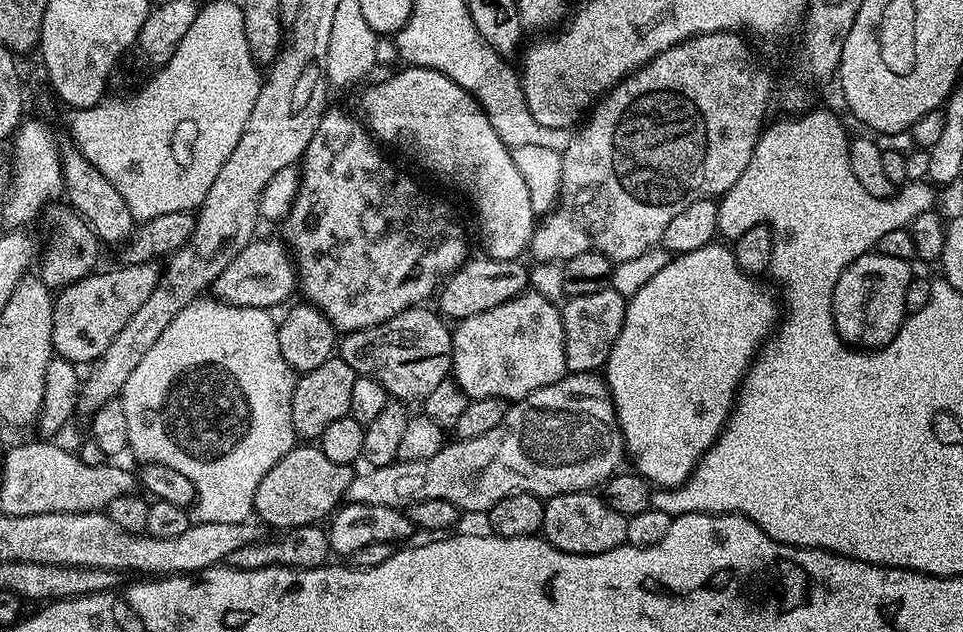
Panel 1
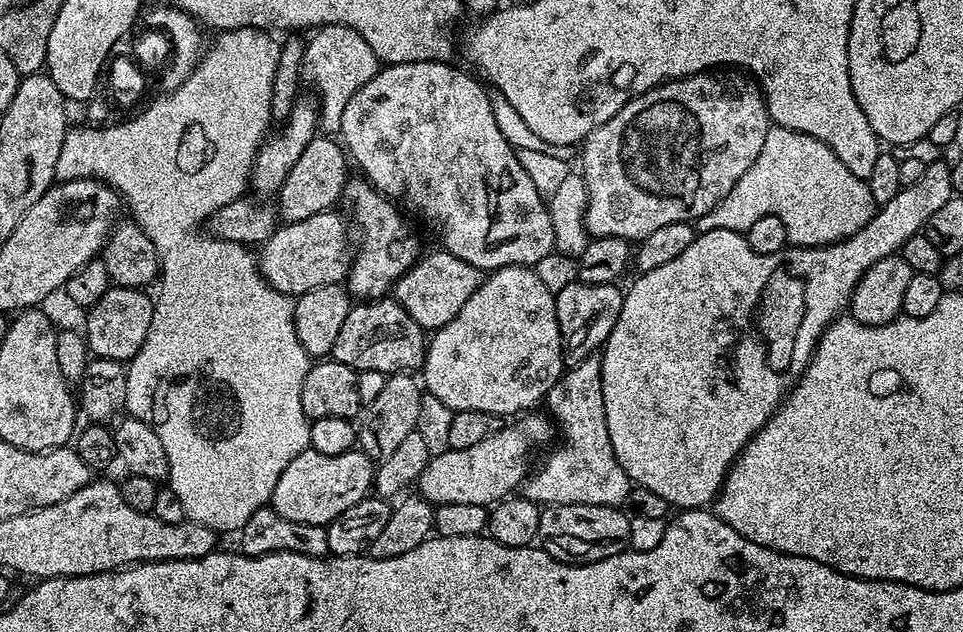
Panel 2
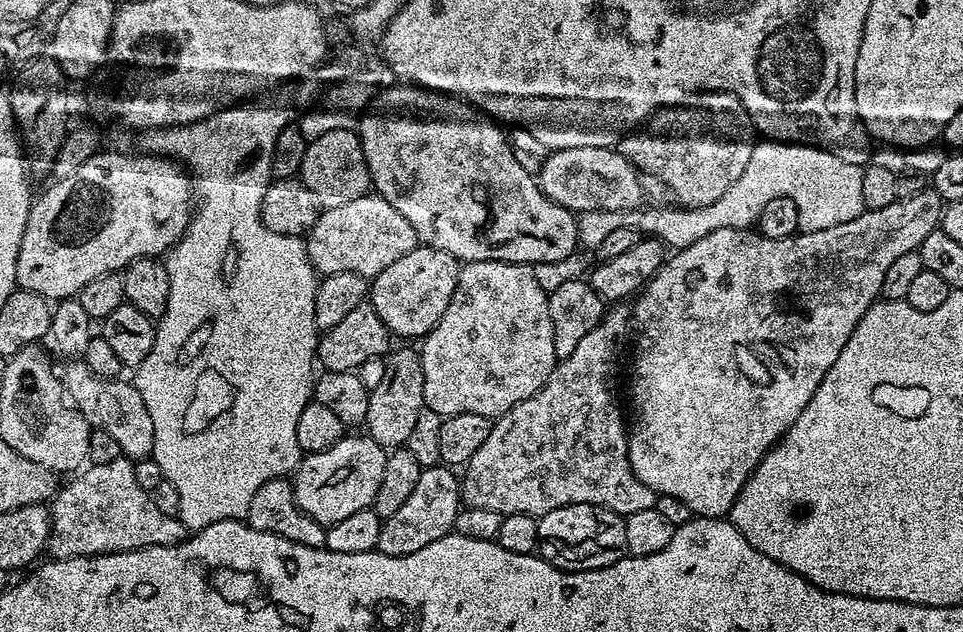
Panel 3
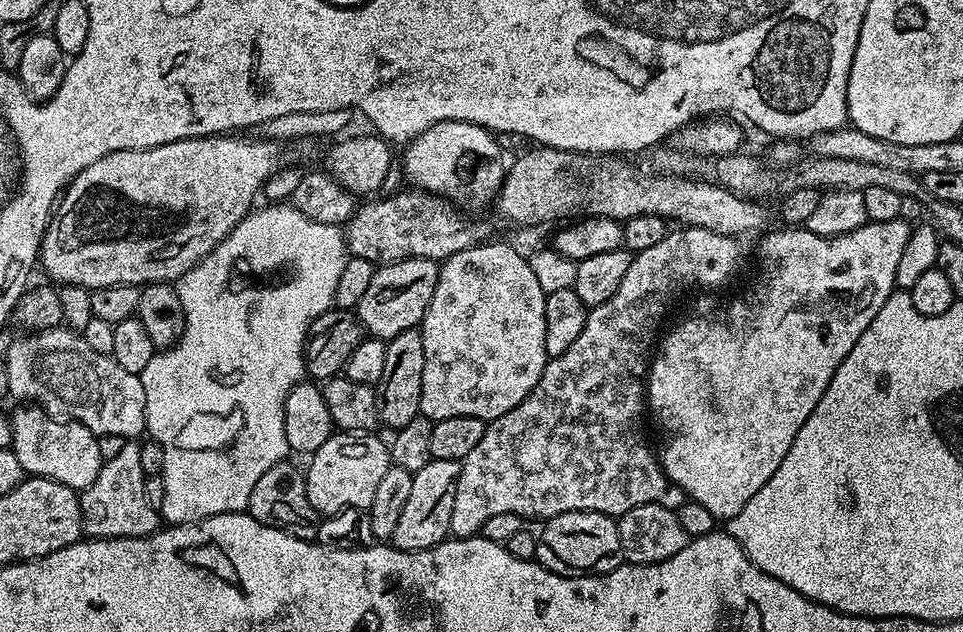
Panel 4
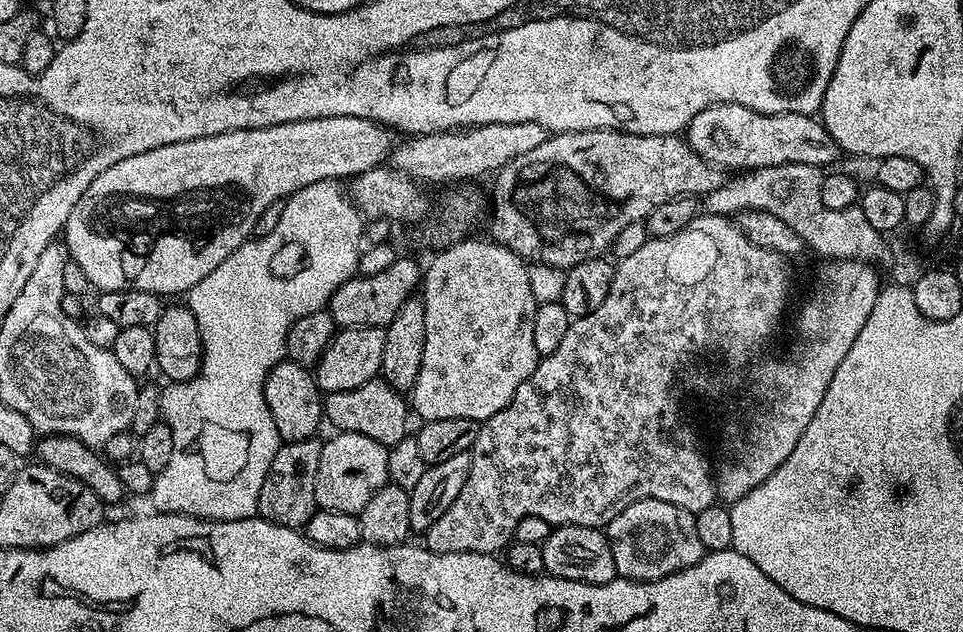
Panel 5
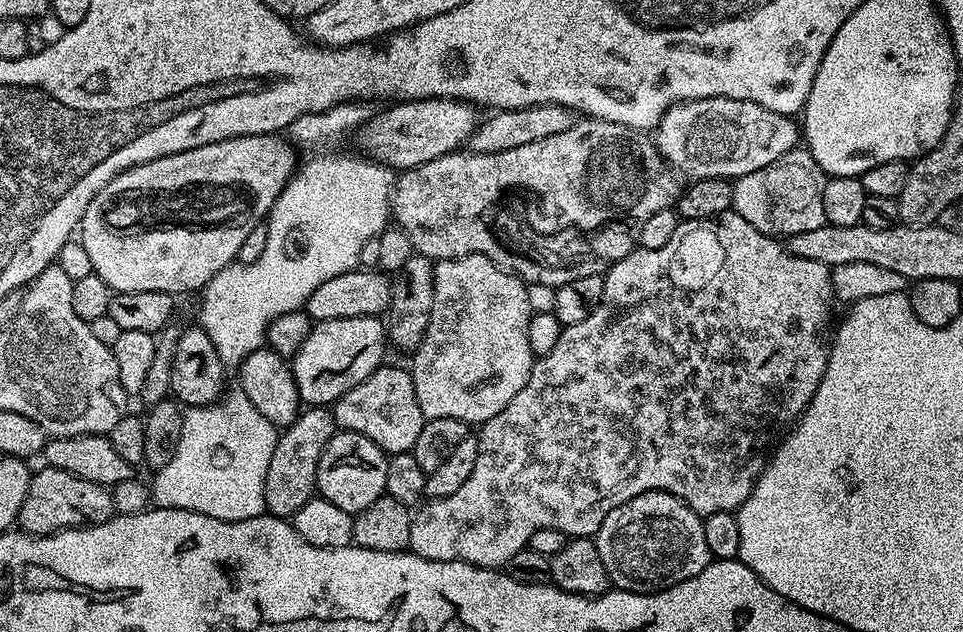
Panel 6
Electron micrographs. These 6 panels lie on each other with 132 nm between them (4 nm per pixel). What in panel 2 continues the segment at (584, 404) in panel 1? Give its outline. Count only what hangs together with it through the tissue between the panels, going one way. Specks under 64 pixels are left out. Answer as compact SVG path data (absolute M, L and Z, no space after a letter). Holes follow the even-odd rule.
M524 414L505 423L490 438L470 446L470 450L454 450L438 454L429 460L418 481L419 495L435 506L450 502L474 502L491 506L515 493L529 475L528 455L552 438L554 424L547 415Z

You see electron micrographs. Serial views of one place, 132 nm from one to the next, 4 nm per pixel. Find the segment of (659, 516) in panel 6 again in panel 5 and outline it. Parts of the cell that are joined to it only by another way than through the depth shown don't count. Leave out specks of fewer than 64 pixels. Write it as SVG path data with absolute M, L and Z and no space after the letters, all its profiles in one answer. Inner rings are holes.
M639 500L626 506L622 514L618 514L607 524L606 535L614 554L617 577L626 580L661 580L682 571L686 566L694 566L694 562L701 560L705 553L702 541L698 539L695 515L661 500Z

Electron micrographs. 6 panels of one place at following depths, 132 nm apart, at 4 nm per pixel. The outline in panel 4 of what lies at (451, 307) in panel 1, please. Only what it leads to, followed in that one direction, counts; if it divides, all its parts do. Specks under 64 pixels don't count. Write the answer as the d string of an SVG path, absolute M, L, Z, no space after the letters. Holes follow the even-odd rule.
M413 256L408 260L379 265L374 278L370 278L370 286L366 286L366 294L362 294L354 309L365 333L387 342L420 325L430 306L430 298L434 298L439 273L440 264L437 261Z

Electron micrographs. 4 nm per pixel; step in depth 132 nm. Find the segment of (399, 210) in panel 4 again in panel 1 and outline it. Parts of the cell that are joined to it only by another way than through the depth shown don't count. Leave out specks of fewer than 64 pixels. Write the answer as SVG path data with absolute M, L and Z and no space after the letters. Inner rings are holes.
M253 238L242 250L242 254L238 254L238 258L234 258L234 262L230 262L230 266L222 270L222 274L218 274L210 289L215 299L243 308L276 310L291 292L297 291L296 266L289 249L279 239L260 239Z

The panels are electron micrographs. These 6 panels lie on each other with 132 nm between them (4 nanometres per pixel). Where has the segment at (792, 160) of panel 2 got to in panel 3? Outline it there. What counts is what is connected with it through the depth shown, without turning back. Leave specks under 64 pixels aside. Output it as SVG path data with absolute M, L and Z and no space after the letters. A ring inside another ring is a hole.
M764 138L757 143L750 154L750 162L746 162L746 170L742 170L738 182L726 190L723 200L701 208L648 206L639 213L639 227L649 237L661 240L669 249L679 250L694 246L698 238L706 238L706 234L714 234L714 230L722 227L751 229L759 221L766 202L773 198L790 198L794 206L798 206L800 232L830 230L830 226L842 226L842 222L850 222L865 212L863 173L861 165L842 162L842 158L824 148Z

